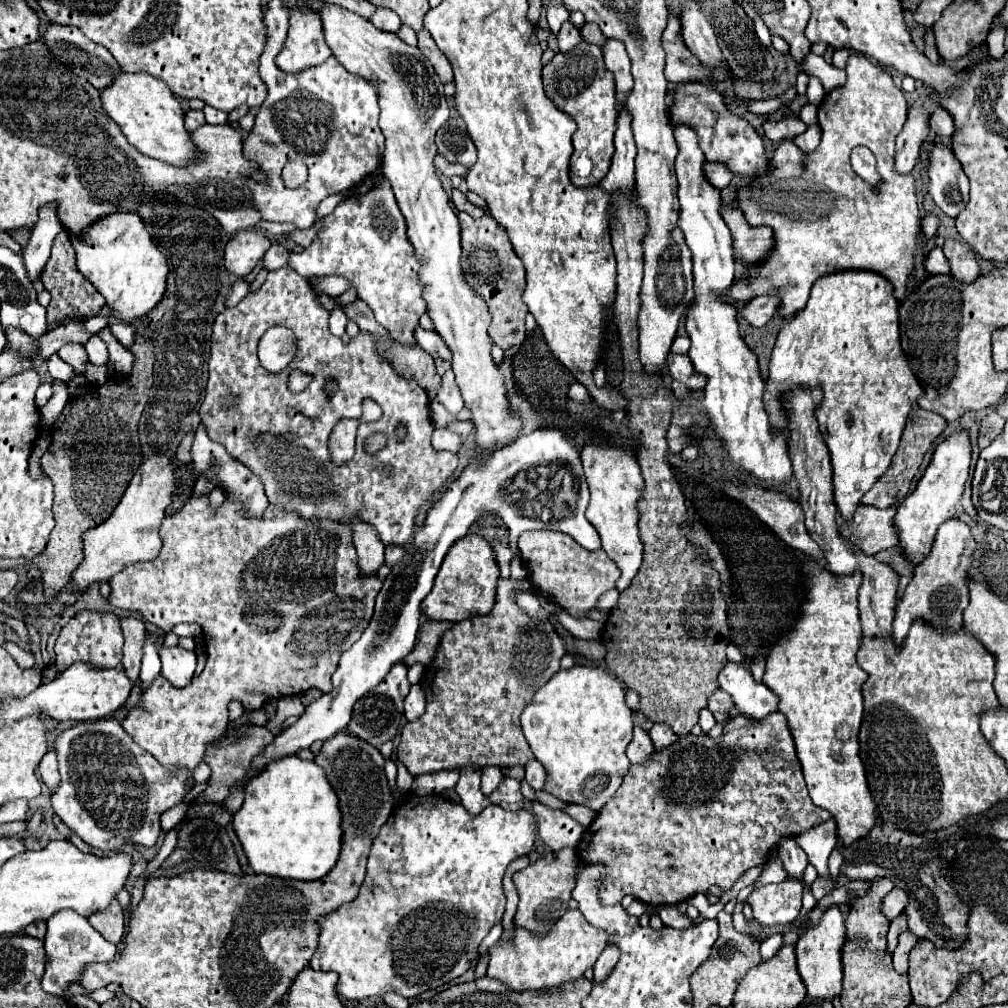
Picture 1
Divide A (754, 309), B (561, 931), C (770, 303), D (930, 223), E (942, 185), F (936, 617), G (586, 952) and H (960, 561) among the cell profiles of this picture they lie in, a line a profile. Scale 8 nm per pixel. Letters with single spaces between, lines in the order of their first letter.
A C
B G
D
E
F H

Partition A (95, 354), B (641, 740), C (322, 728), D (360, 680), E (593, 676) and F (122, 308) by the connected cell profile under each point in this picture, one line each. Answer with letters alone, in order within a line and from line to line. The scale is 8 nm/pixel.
A
B
C D
E
F

